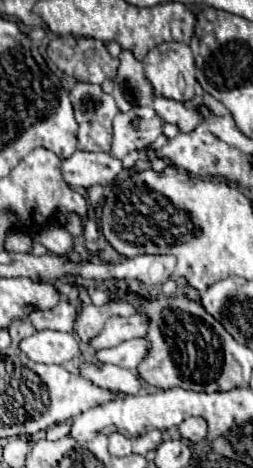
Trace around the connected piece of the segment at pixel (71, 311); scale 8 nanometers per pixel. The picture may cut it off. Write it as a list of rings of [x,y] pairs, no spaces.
[[[59,301],[59,307],[55,307],[55,311],[33,311],[29,315],[29,321],[37,331],[51,329],[51,331],[73,333],[73,325],[77,317],[79,317],[79,311],[71,303]]]

